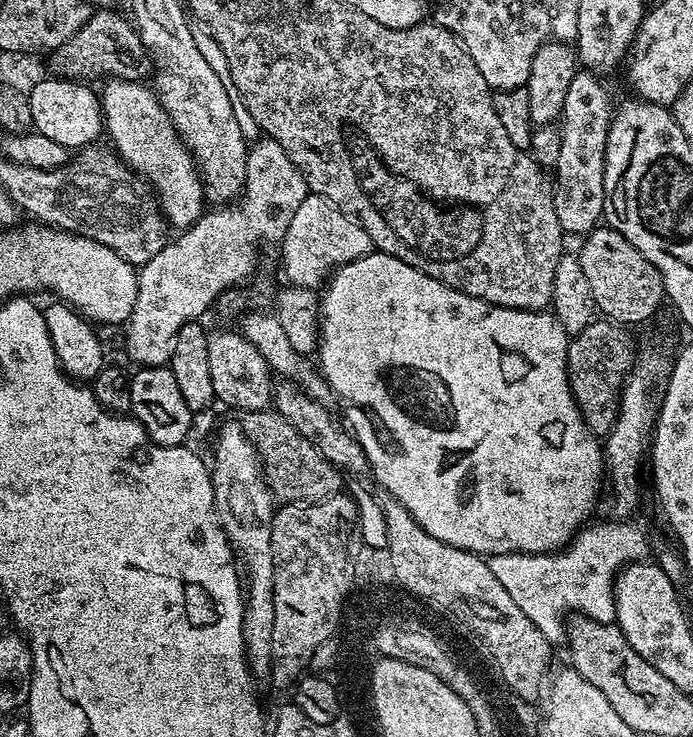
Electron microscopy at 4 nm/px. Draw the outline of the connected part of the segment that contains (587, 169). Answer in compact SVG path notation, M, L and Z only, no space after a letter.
M577 71L570 90L566 90L566 102L558 121L561 150L554 169L554 206L558 210L558 222L568 234L591 232L604 215L604 151L614 103L592 76L595 75L591 71Z

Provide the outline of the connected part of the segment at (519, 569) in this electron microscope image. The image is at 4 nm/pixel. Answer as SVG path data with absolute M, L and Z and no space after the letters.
M630 520L613 521L598 524L595 528L591 526L582 528L563 550L554 553L511 552L489 557L491 573L505 587L515 605L521 607L522 612L553 644L558 644L559 641L561 643L565 639L566 623L564 624L564 620L567 612L580 610L580 614L587 619L603 624L613 623L616 618L615 579L617 573L625 565L639 563L649 557L650 542L648 544L643 530L638 525L632 524L633 521Z

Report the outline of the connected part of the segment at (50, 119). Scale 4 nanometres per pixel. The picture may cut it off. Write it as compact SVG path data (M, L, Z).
M42 78L36 83L34 90L30 90L33 129L69 150L80 150L85 146L95 145L99 141L96 139L105 131L104 112L97 89L87 88L87 83L79 79L54 79L56 80Z

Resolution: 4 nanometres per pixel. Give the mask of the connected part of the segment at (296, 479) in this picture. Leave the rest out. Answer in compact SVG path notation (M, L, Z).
M268 408L246 412L239 417L238 423L248 435L248 441L256 447L260 463L264 466L264 477L277 501L309 505L341 495L343 488L340 487L345 480L341 469L329 462L306 438L302 438L302 434L298 434L298 430L294 430L294 426L290 426L290 422L286 422L279 412Z

